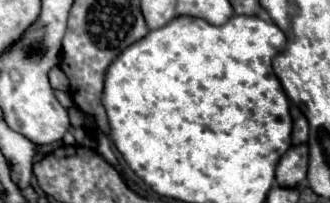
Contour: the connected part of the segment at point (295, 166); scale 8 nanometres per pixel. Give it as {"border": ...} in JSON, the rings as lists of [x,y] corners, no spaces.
{"border":[[[297,144],[293,146],[279,162],[277,166],[277,182],[281,186],[299,186],[307,176],[307,164],[309,162],[309,146]]]}

